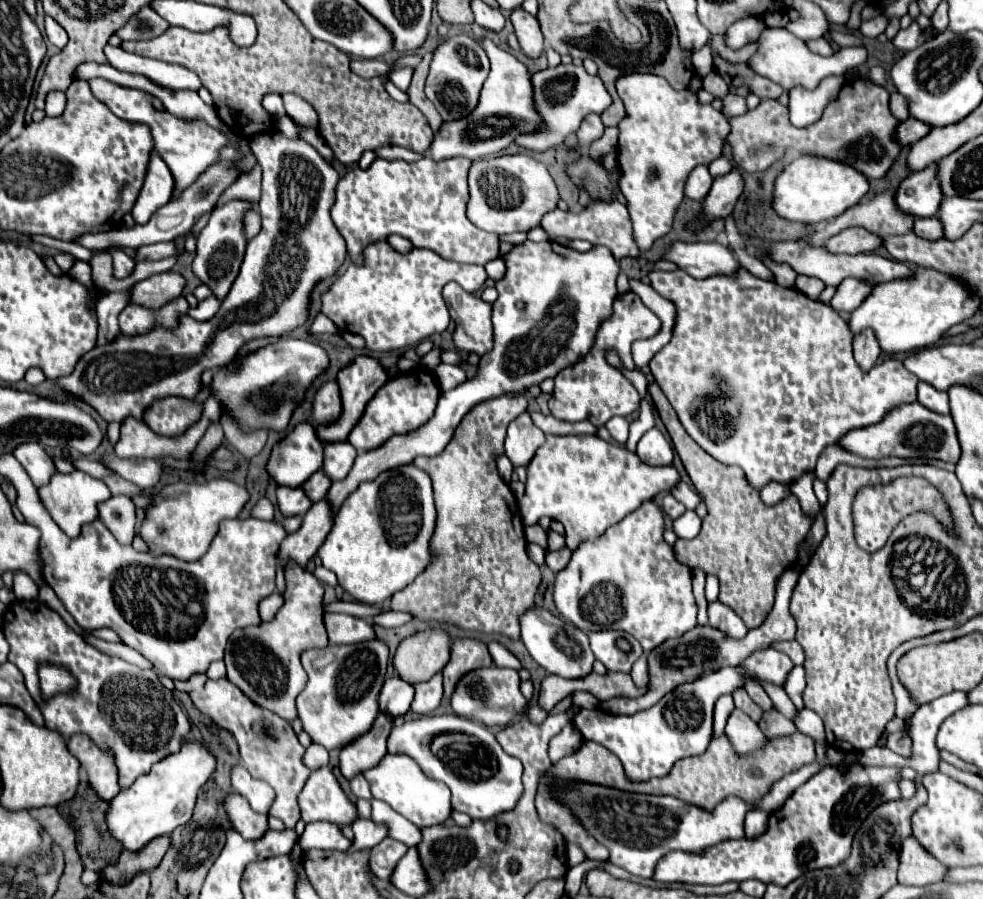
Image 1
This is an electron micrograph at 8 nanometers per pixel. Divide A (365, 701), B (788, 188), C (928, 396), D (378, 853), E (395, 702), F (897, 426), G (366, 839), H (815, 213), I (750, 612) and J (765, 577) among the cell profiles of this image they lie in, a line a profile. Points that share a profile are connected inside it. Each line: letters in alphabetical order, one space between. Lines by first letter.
A
B H
C
D
E
F
G
I J

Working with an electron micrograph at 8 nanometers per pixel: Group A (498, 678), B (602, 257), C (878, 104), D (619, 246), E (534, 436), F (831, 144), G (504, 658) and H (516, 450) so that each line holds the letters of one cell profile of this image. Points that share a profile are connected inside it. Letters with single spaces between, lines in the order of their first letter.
A
B
C F
D
E H
G

